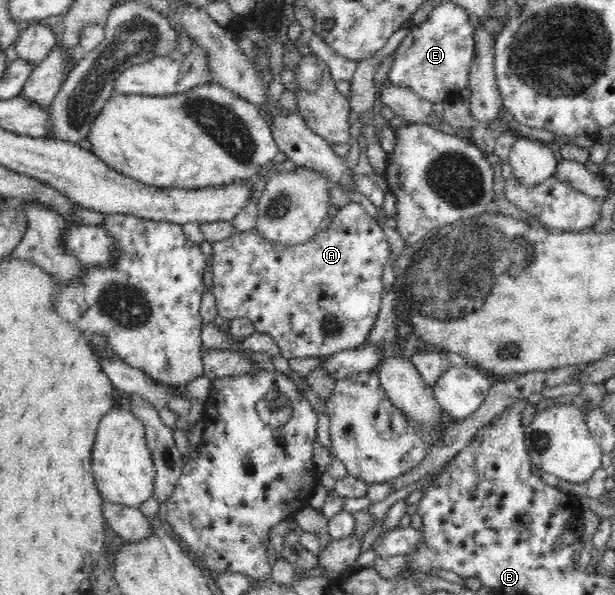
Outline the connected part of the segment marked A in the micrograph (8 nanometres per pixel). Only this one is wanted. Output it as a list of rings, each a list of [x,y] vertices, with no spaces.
[[[352,202],[340,208],[338,215],[332,218],[332,222],[323,230],[318,231],[316,235],[304,242],[292,246],[277,246],[265,240],[256,231],[236,232],[231,238],[214,242],[211,244],[212,252],[212,272],[213,288],[212,293],[215,296],[219,315],[230,321],[242,318],[250,321],[258,332],[269,334],[275,343],[279,346],[281,356],[287,358],[316,358],[328,357],[332,354],[342,352],[343,350],[352,350],[359,348],[366,343],[366,338],[370,336],[372,328],[378,319],[383,293],[382,274],[384,266],[388,264],[390,258],[391,244],[388,243],[386,234],[382,231],[375,218],[371,218],[360,204]]]

